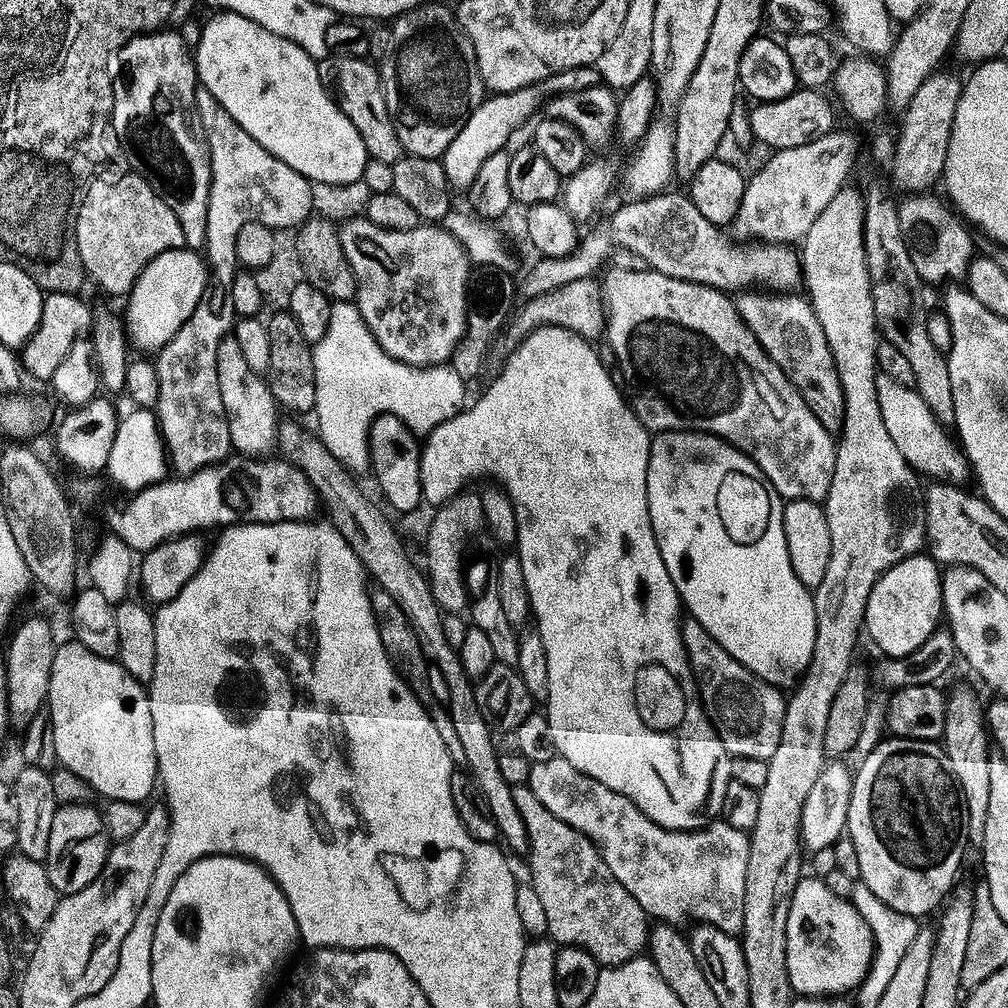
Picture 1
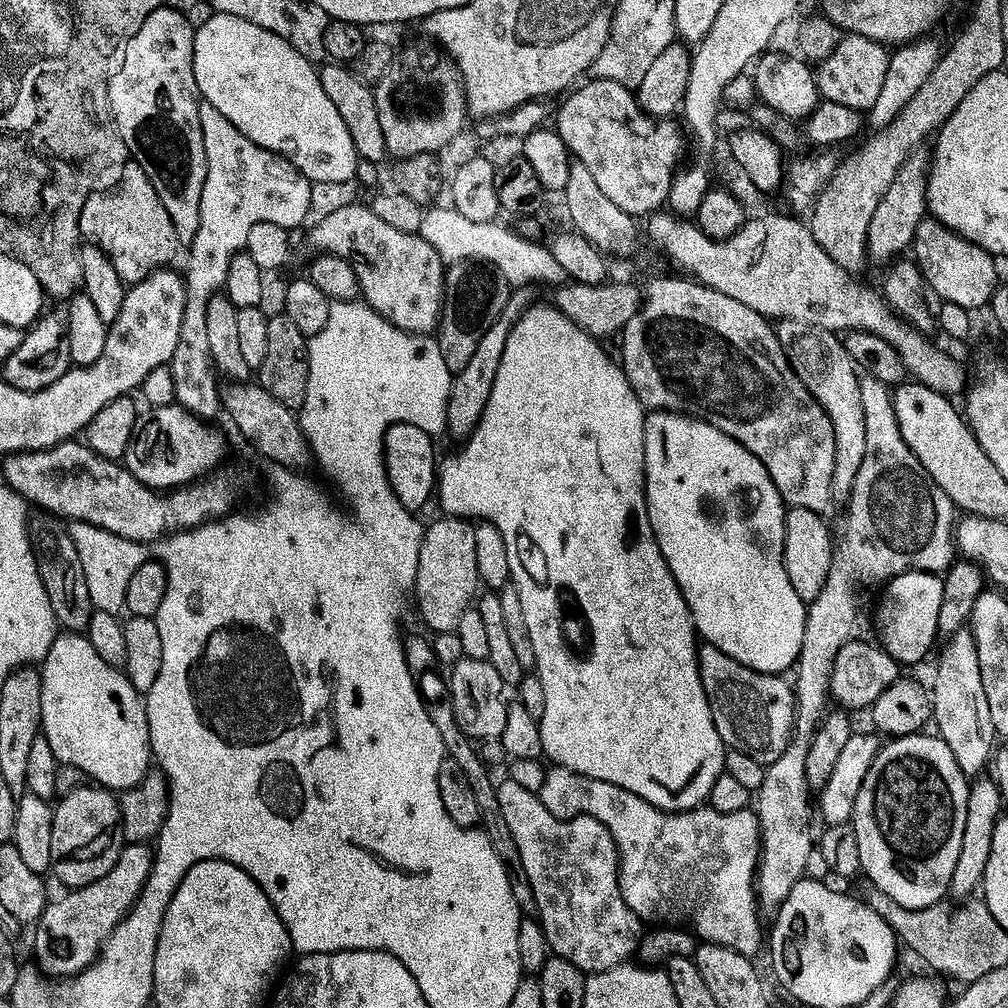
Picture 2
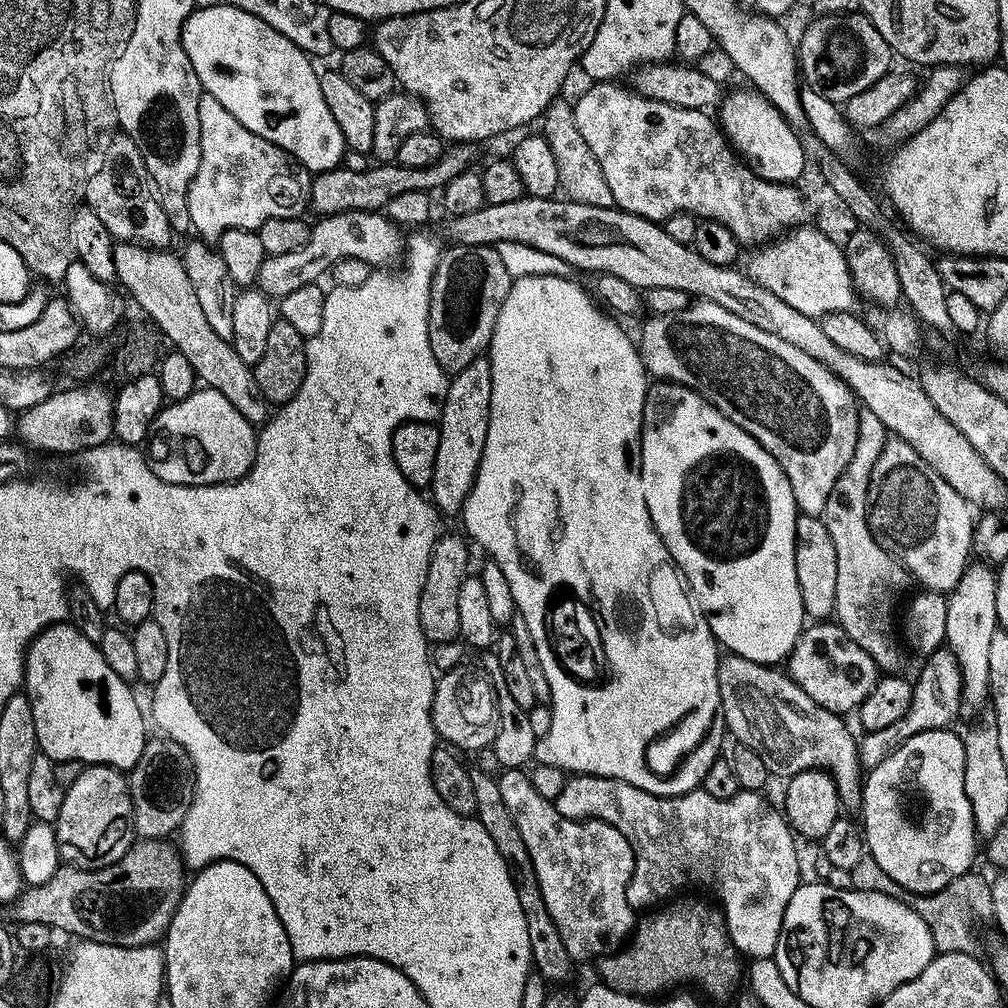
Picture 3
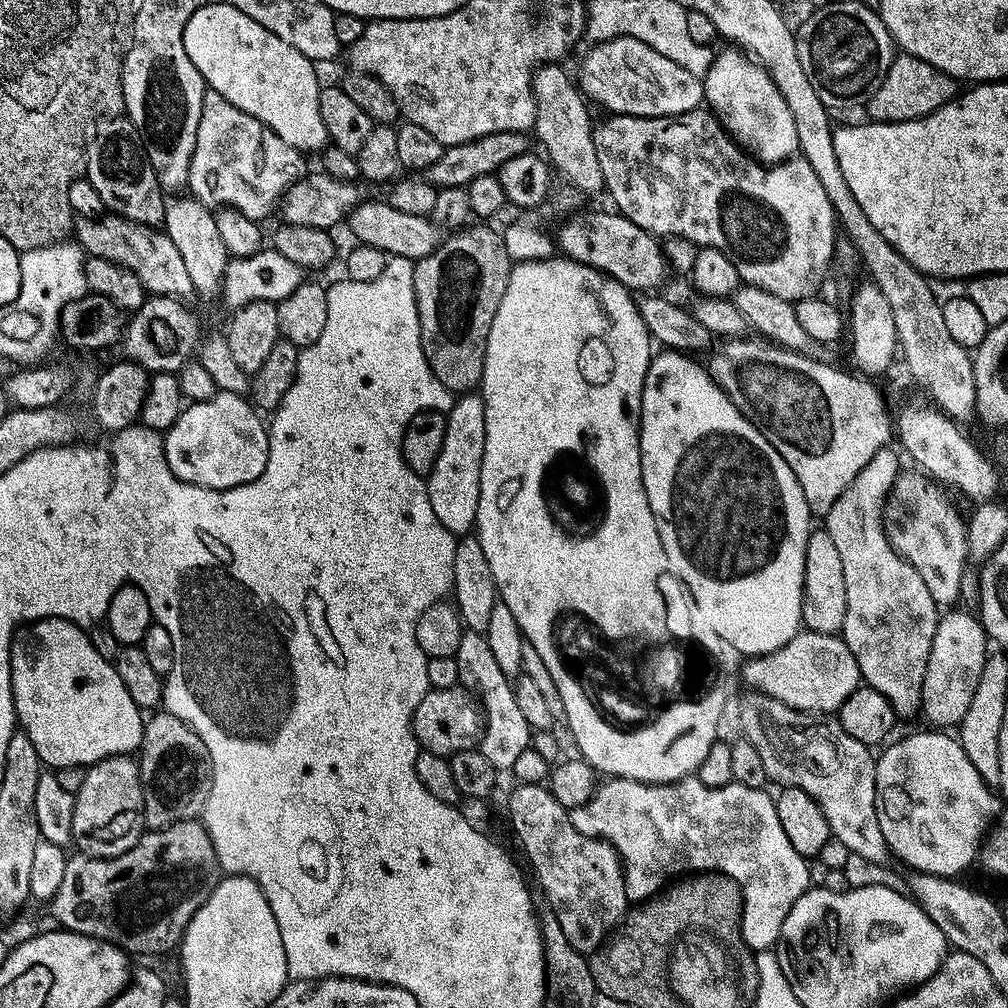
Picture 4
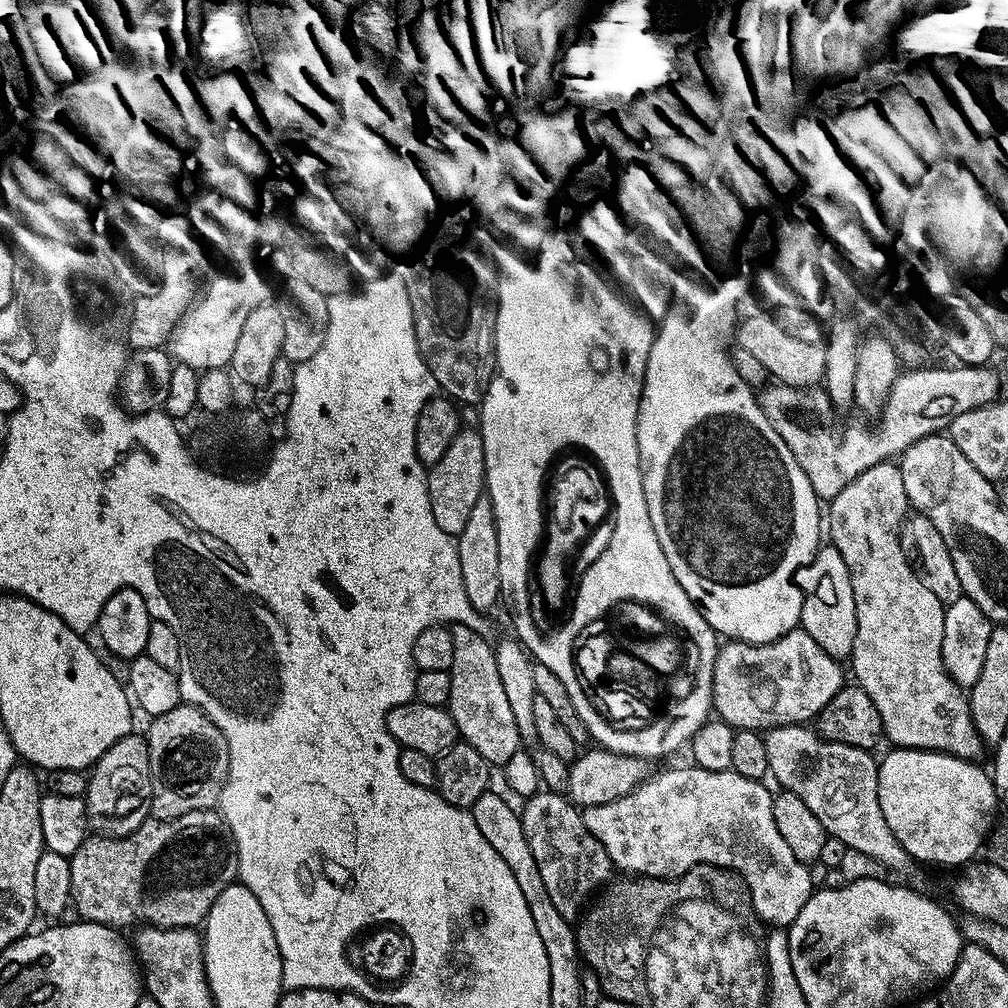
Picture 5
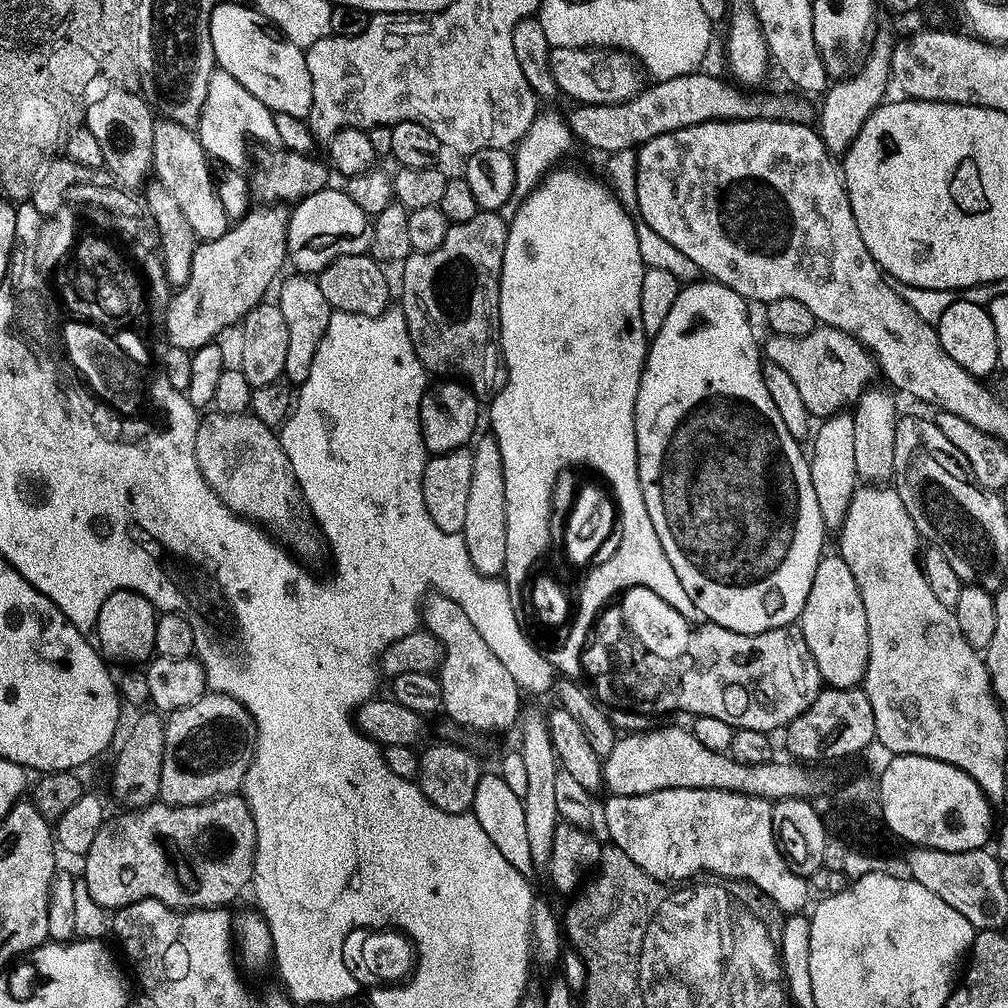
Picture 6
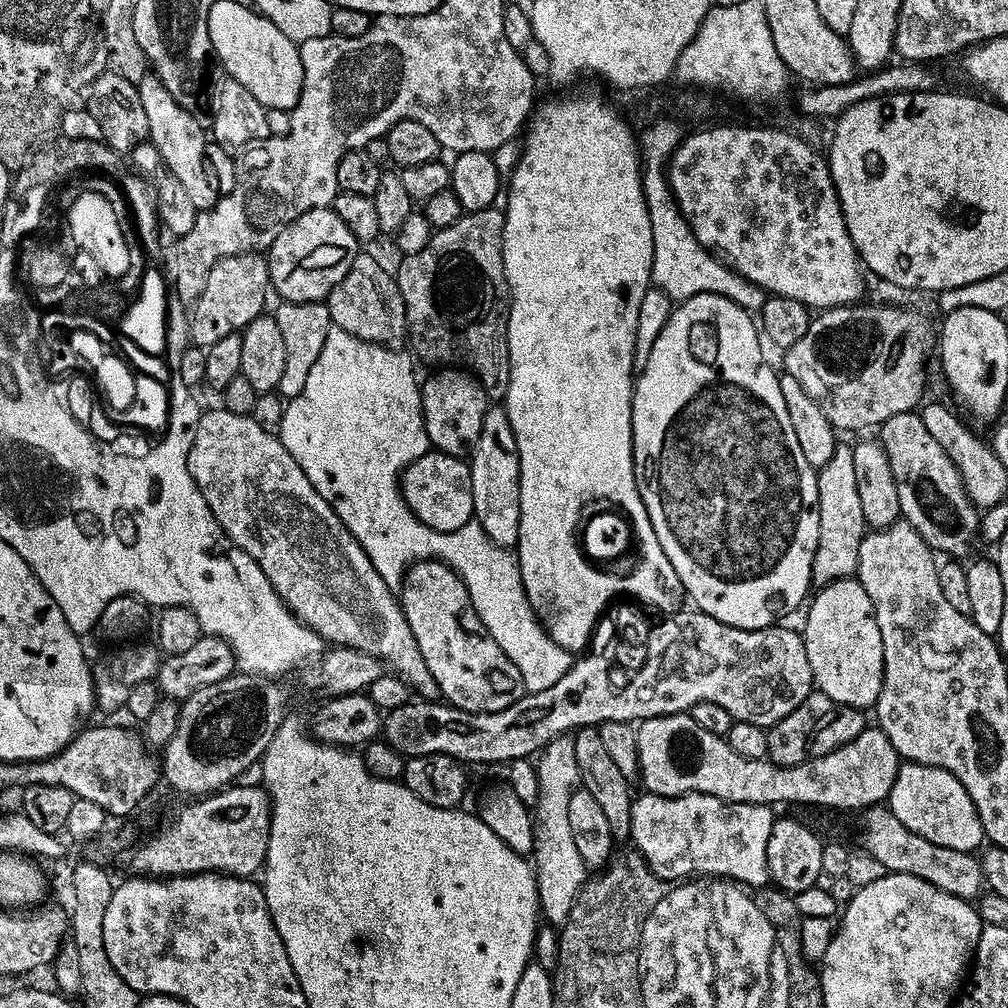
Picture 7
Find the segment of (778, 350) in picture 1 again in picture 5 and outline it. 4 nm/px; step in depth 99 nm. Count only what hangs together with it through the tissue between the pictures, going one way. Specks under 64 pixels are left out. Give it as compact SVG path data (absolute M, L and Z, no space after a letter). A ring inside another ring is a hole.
M892 462L870 466L870 470L858 474L858 478L854 478L854 482L847 484L827 505L826 536L838 550L838 554L842 554L842 562L846 562L846 570L850 570L850 586L854 586L854 610L858 618L858 634L854 634L850 665L852 664L852 672L856 675L855 683L864 688L866 694L870 694L870 702L874 702L878 714L882 714L882 726L884 727L887 743L890 742L889 745L898 748L922 748L925 752L944 752L948 756L957 756L963 760L975 761L980 748L982 749L982 741L978 730L974 726L974 718L970 714L968 698L965 689L952 680L951 674L947 672L943 664L943 618L946 606L942 602L938 602L938 598L934 598L934 593L916 575L915 567L904 557L904 552L900 548L898 529L904 523L909 512L910 505L906 498L906 486L902 486L902 474L899 467Z

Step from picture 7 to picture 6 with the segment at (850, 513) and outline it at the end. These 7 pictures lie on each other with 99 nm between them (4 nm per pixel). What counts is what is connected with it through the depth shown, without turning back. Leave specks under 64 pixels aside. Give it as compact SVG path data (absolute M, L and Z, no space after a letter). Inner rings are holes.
M849 411L836 412L825 417L816 436L813 435L814 448L808 465L810 466L810 482L814 486L814 495L818 497L818 506L822 510L824 527L828 530L838 530L844 524L846 510L850 510L850 502L858 487L856 475L855 429L852 413Z

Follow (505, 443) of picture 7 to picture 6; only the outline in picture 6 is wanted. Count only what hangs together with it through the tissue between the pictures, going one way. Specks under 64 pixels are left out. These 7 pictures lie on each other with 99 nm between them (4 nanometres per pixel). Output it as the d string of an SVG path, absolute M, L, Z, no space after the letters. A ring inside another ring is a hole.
M491 434L482 436L475 441L476 448L471 449L472 481L470 499L466 501L466 522L462 535L472 565L483 576L499 577L506 562L506 482L502 474L502 454L498 450L498 442Z

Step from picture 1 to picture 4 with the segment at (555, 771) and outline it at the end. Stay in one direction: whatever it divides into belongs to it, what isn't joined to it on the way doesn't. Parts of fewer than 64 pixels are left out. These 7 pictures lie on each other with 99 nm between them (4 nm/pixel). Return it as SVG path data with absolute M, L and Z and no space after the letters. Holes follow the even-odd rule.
M695 775L685 776L669 784L644 784L641 780L608 778L593 791L592 797L569 811L574 830L582 830L587 836L597 836L614 845L624 865L624 885L629 901L648 900L669 882L685 874L720 872L732 876L741 887L749 905L760 904L760 908L745 911L741 922L741 936L752 950L775 949L782 934L782 922L786 914L798 902L798 898L810 887L810 864L786 838L782 822L778 822L775 799L767 796L764 788L751 788L735 782L711 788Z

